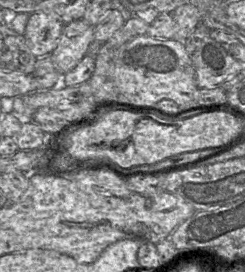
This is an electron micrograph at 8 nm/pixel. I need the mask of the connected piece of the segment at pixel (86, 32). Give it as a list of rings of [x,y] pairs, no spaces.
[[[83,19],[64,25],[57,45],[51,53],[52,61],[62,76],[81,61],[93,40],[94,26]]]

